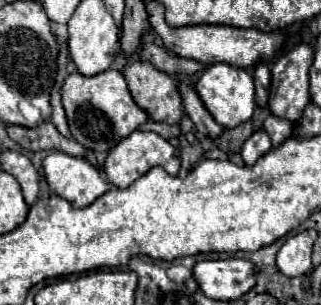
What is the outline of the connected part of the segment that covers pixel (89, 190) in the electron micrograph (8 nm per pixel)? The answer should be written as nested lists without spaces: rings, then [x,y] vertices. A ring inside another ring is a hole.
[[[51,152],[43,160],[43,174],[51,194],[65,198],[73,208],[85,208],[109,190],[93,164],[65,152]]]

